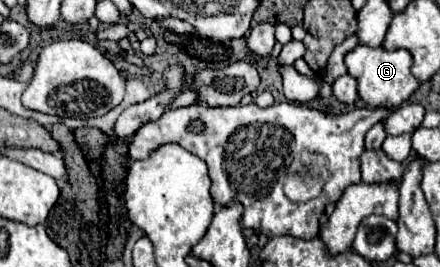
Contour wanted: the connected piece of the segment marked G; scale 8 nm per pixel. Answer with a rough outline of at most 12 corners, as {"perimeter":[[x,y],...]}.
{"perimeter":[[357,45],[345,57],[369,107],[395,109],[419,87],[405,49]]}

